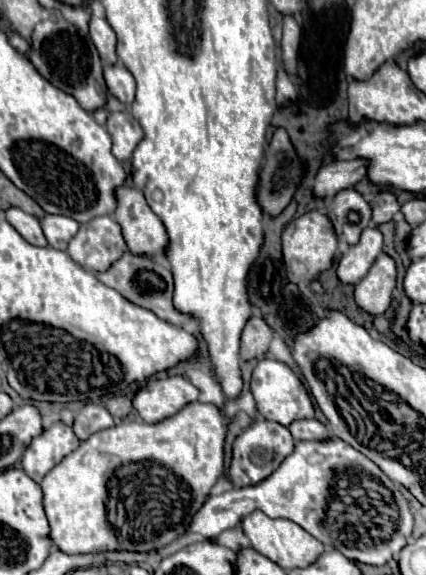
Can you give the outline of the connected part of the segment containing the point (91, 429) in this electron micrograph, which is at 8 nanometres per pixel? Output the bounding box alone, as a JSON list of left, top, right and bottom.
[73,404,115,440]

